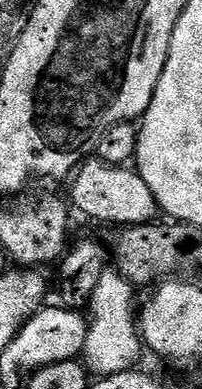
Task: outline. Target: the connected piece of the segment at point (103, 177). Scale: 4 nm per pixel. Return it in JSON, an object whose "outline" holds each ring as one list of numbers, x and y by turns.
{"outline":[[93,157,79,168,80,180,72,187,70,203,88,219,97,219,100,223,120,223,124,227,141,227,157,218,158,204,150,185,141,177,140,172,128,165,105,163,99,157]]}

